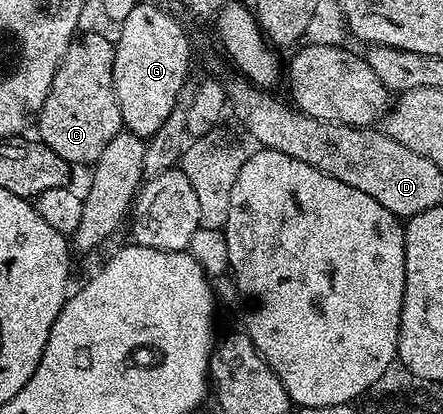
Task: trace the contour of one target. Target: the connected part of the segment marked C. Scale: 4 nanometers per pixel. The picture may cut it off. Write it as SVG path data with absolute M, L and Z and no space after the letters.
M90 32L87 36L79 35L58 63L56 74L52 78L52 86L48 90L48 98L44 98L44 106L36 117L37 135L60 158L64 158L71 166L86 164L93 166L104 154L104 146L116 138L116 134L123 131L122 115L114 89L114 46L115 41L98 32Z

